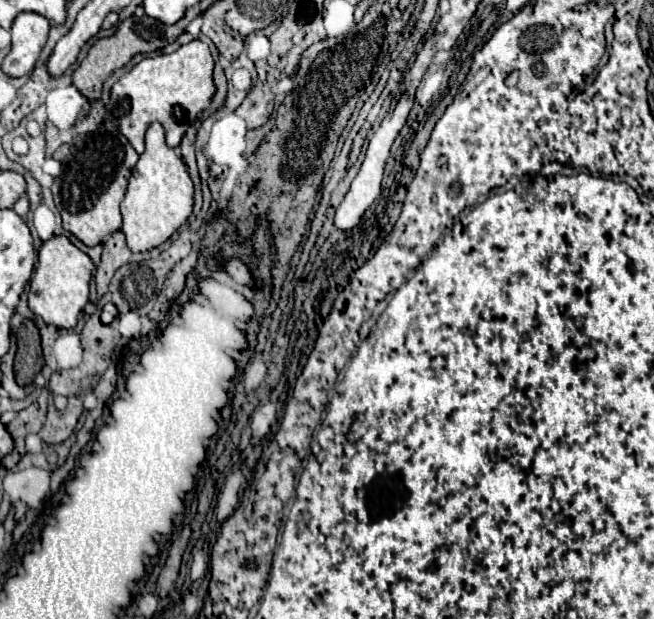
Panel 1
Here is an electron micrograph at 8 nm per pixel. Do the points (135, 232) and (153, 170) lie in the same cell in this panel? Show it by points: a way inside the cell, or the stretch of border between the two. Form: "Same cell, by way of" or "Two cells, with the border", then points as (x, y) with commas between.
Same cell, by way of (142, 202)

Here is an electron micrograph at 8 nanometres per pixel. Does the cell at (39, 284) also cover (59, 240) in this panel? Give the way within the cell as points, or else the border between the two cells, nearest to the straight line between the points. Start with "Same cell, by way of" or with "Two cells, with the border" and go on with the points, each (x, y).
Same cell, by way of (55, 265)

